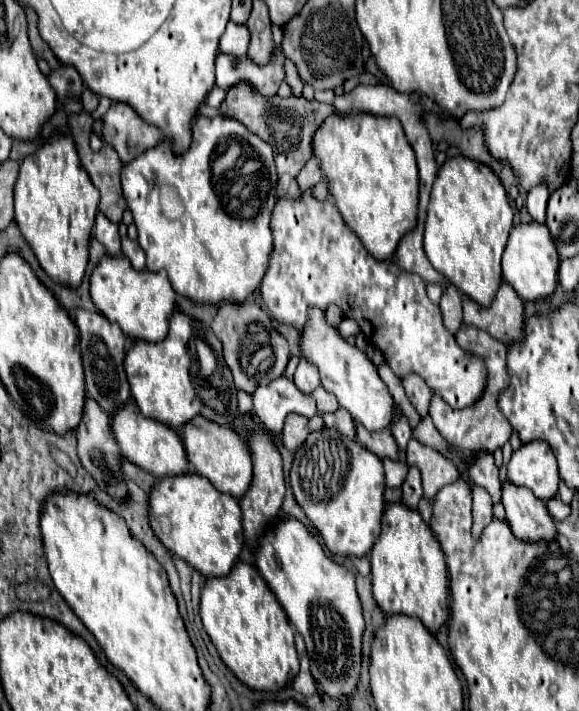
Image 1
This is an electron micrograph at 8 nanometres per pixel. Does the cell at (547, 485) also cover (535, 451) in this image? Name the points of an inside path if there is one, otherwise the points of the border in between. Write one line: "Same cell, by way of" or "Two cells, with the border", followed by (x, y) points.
Same cell, by way of (551, 477)

